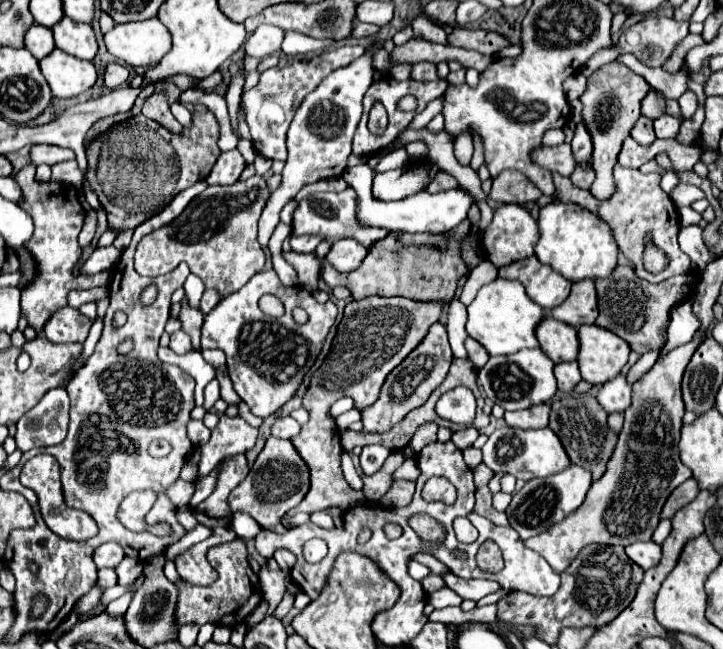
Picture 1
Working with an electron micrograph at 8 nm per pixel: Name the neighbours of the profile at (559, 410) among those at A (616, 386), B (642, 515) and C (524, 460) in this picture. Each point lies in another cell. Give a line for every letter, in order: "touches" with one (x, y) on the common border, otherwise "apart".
A: touches (601, 406)
B: touches (608, 459)
C: touches (561, 443)

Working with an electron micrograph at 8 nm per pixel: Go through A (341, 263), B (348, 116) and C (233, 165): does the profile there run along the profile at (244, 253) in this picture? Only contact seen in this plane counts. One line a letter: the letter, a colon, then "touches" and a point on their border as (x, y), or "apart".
A: apart
B: touches (258, 221)
C: touches (224, 184)

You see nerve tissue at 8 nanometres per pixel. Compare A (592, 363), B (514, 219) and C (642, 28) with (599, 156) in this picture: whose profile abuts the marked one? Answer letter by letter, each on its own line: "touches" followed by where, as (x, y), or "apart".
A: apart
B: apart
C: touches (601, 66)

